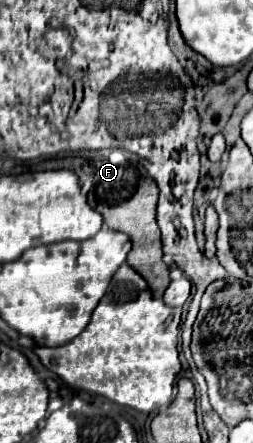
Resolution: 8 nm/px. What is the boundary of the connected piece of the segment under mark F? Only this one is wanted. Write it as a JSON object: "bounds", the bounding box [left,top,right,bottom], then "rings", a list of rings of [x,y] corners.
{"bounds":[53,147,169,299],"rings":[[[109,147],[109,149],[87,149],[77,153],[63,153],[63,157],[53,159],[55,167],[69,167],[81,175],[81,185],[87,185],[87,201],[89,205],[101,213],[105,225],[113,231],[127,233],[133,241],[133,249],[127,257],[127,263],[149,283],[155,299],[161,299],[165,289],[169,287],[169,267],[163,263],[161,253],[161,233],[155,221],[157,197],[159,189],[147,175],[145,167],[141,165],[141,157],[123,149],[123,147]]]}

